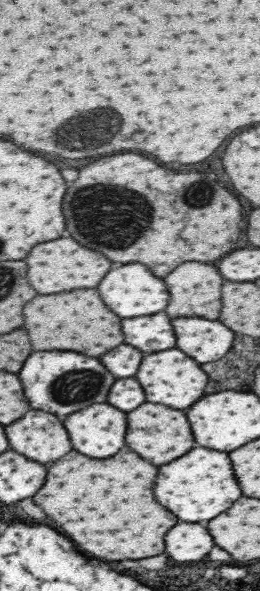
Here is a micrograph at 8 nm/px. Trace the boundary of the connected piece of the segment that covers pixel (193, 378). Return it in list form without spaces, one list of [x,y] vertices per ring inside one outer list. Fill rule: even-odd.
[[[171,348],[171,350],[157,352],[157,354],[147,354],[141,362],[139,372],[137,372],[137,380],[141,382],[141,386],[147,394],[147,402],[165,404],[165,406],[171,406],[177,410],[185,410],[191,404],[195,404],[199,398],[205,396],[205,386],[209,382],[209,376],[185,352]]]

